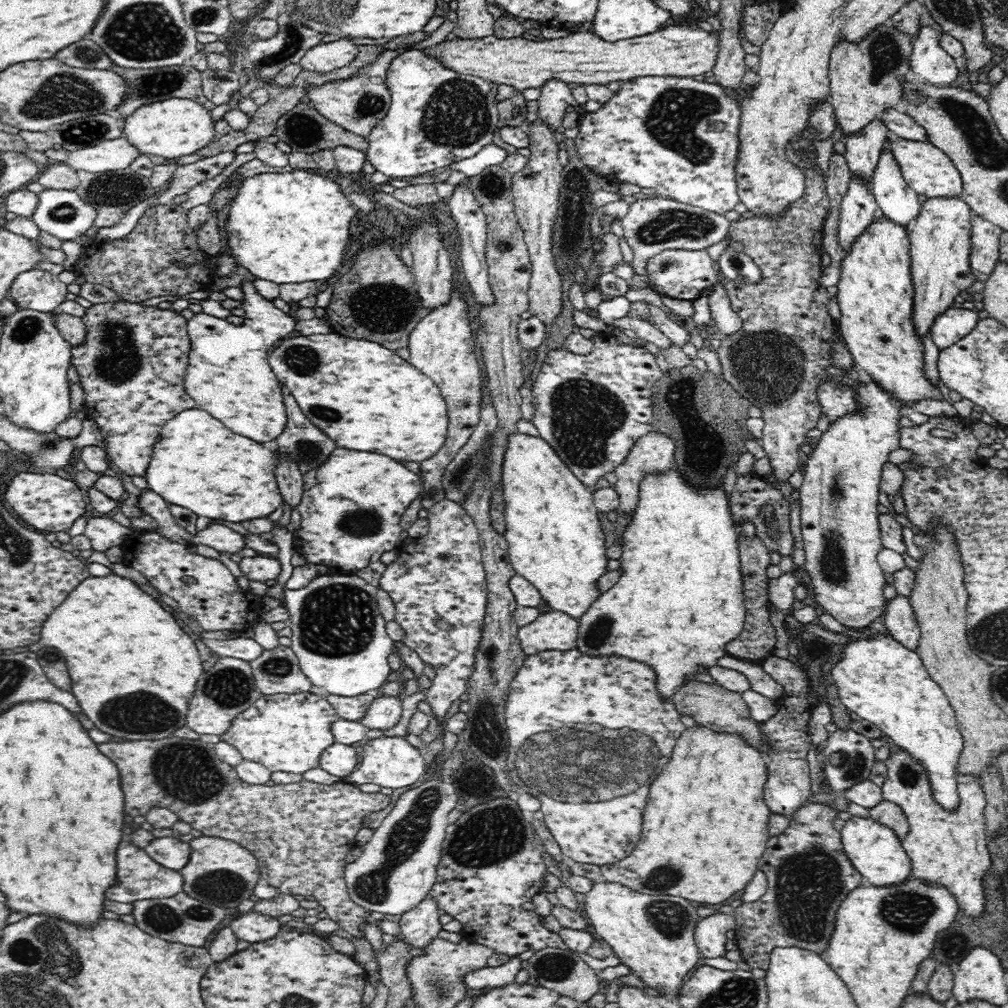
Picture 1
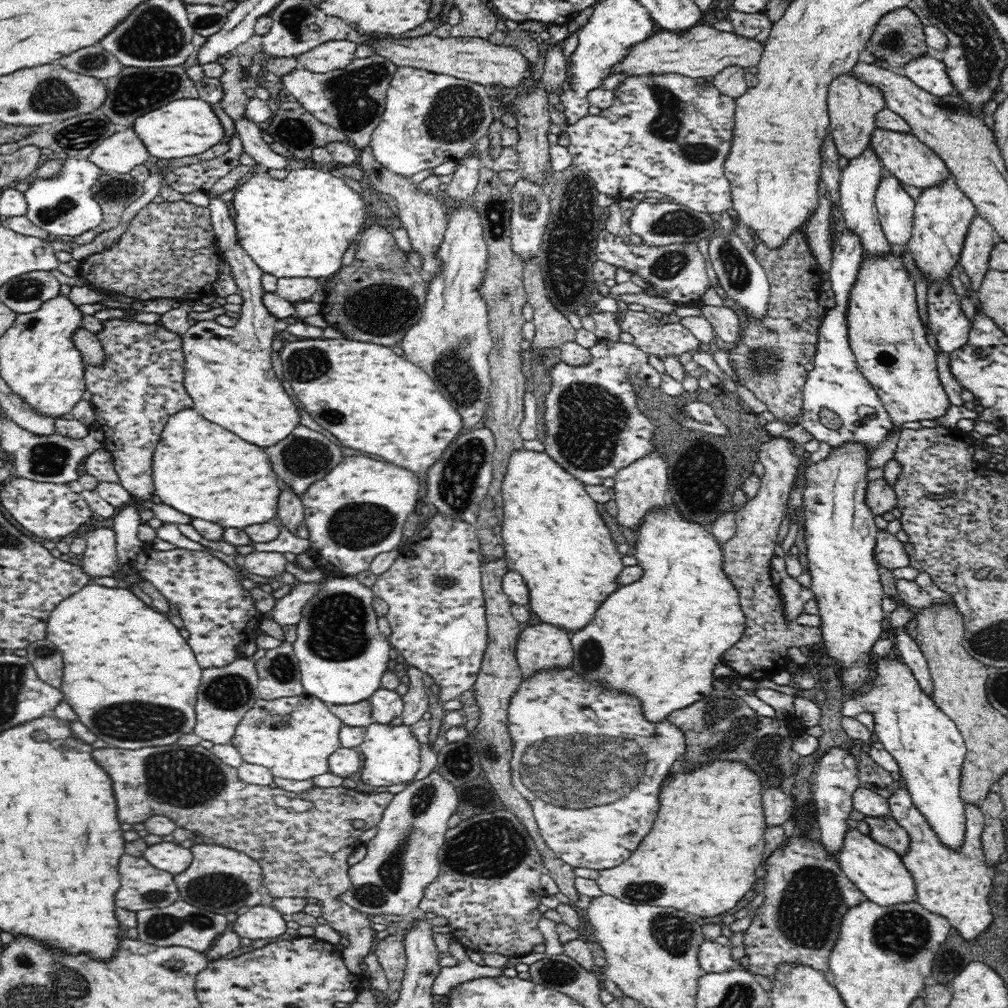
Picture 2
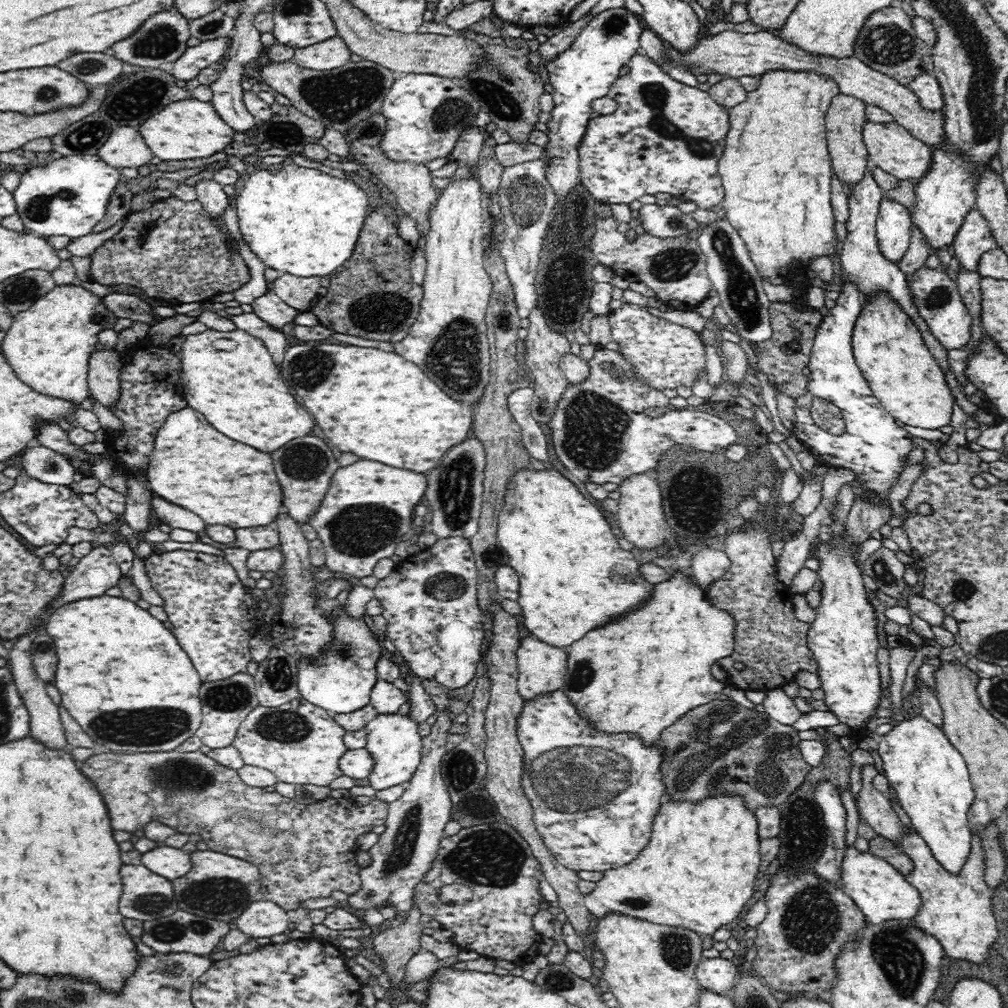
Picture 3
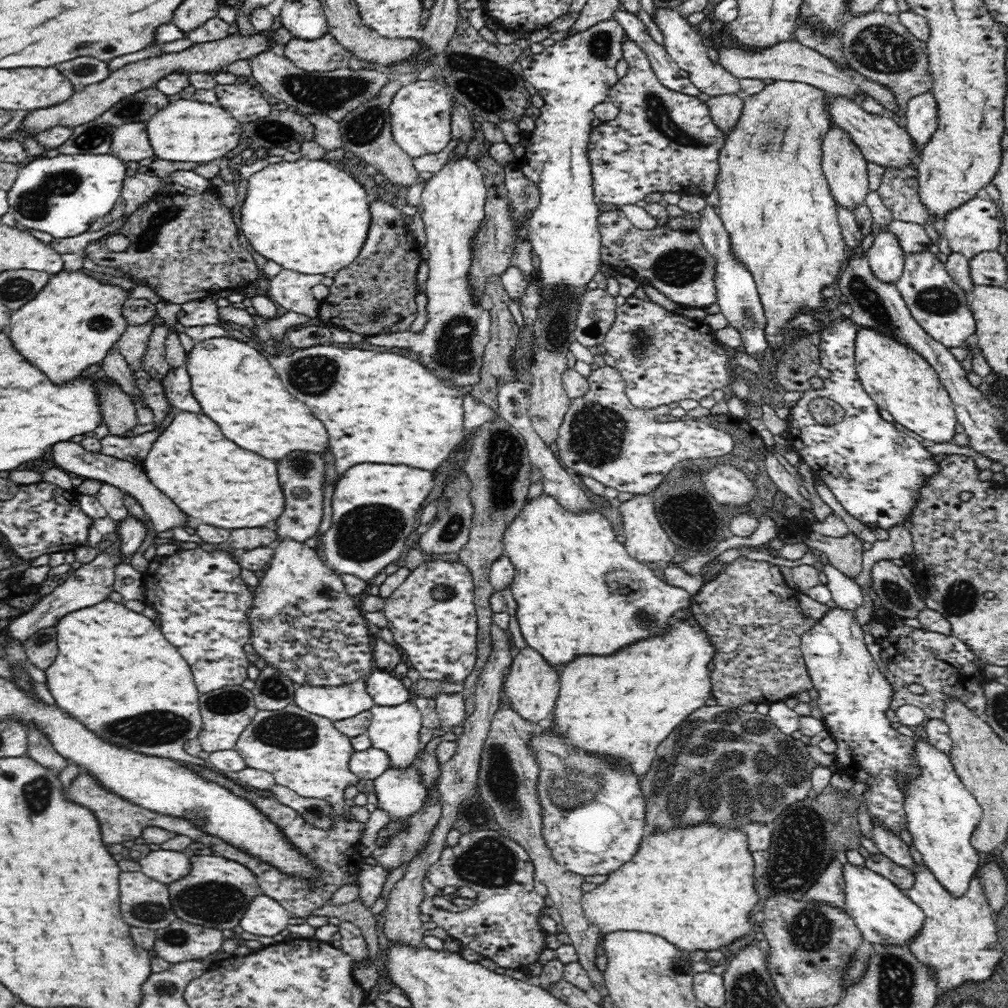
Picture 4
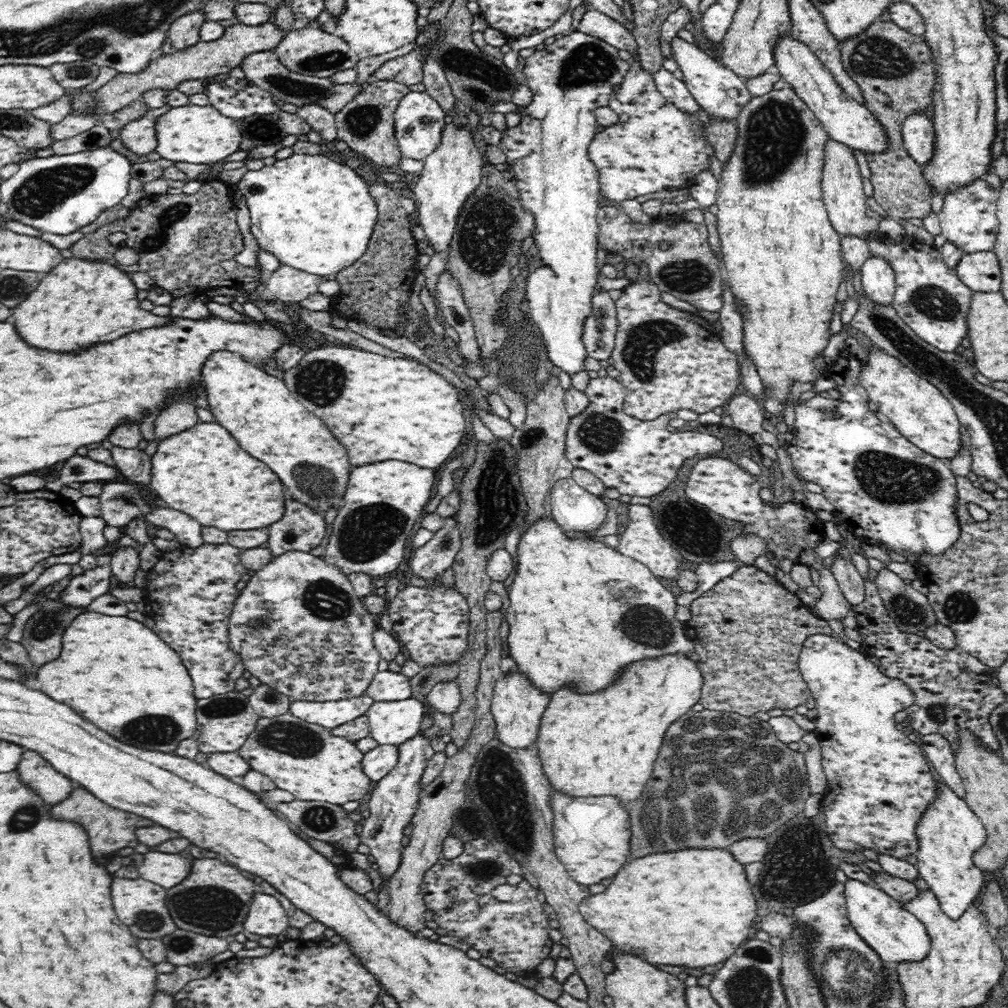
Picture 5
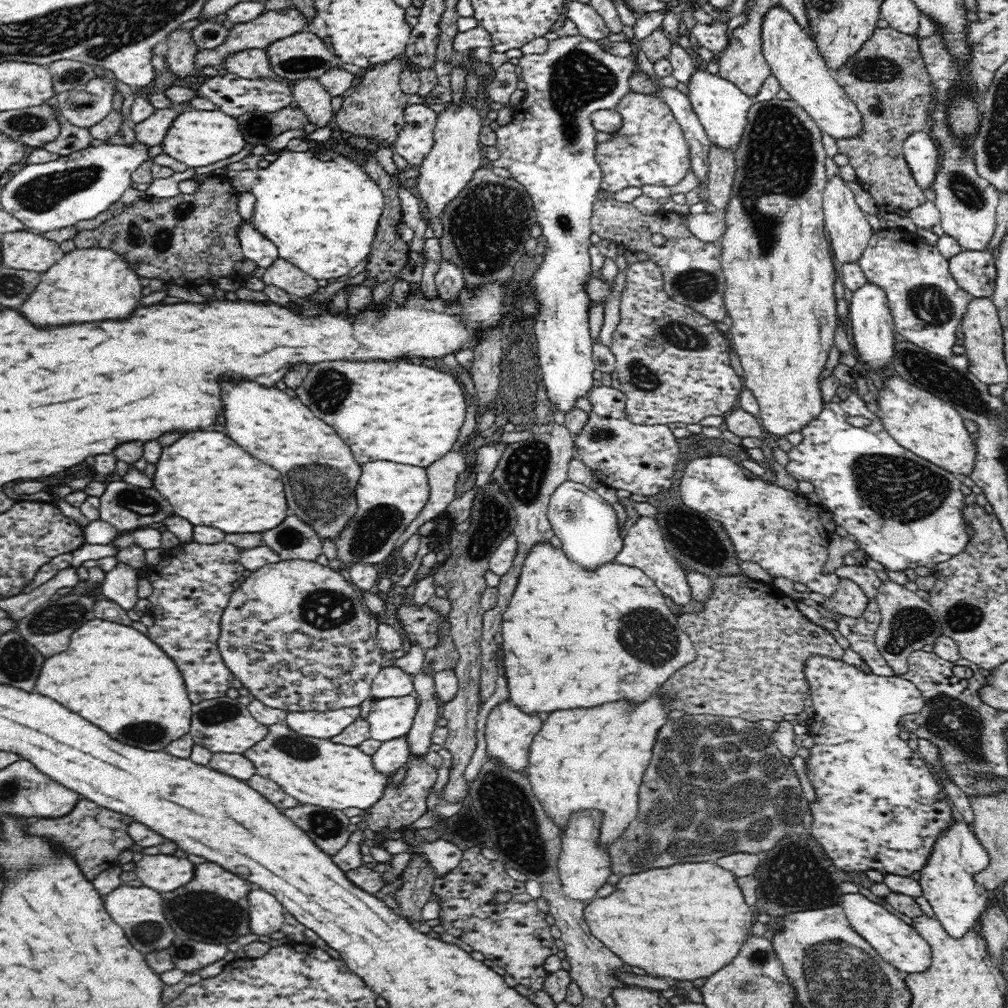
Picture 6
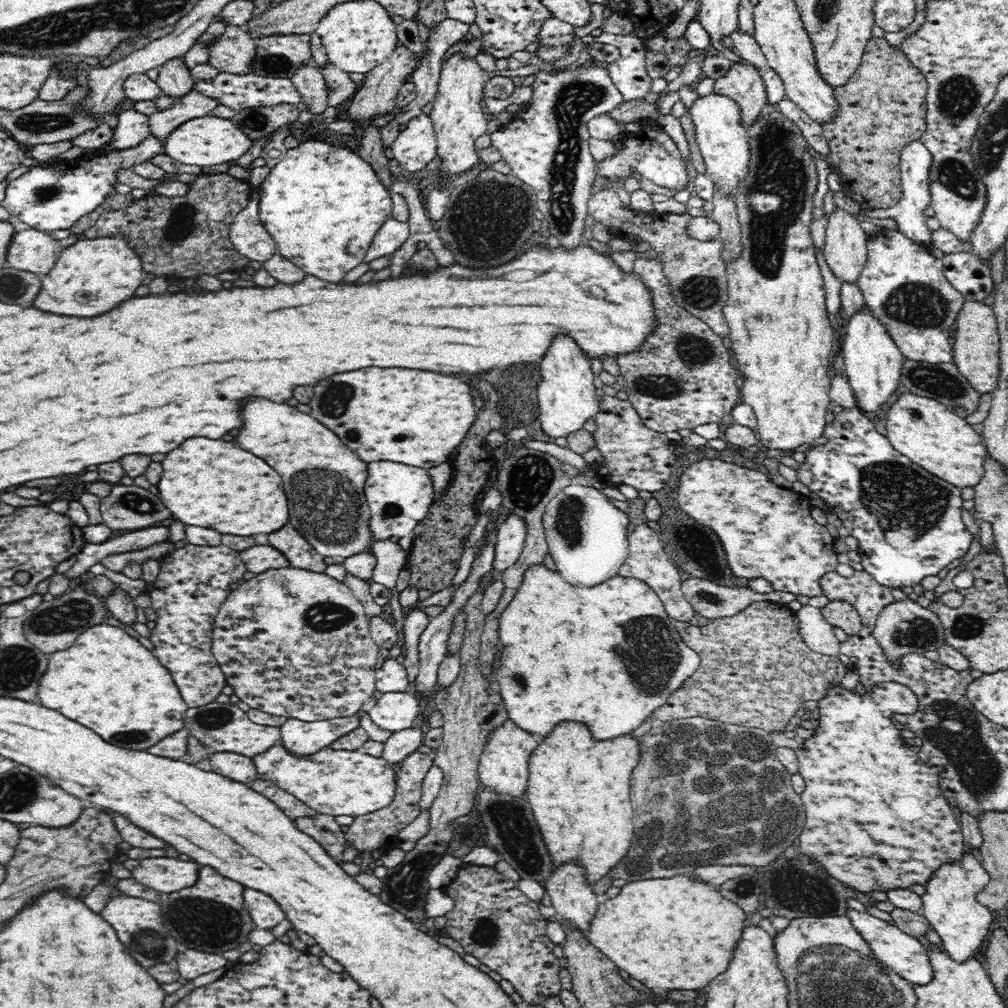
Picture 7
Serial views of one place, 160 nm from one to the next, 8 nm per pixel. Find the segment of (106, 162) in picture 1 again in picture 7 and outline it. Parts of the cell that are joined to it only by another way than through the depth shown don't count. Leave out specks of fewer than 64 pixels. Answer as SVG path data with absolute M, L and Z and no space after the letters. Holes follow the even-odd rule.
M192 90L183 97L176 98L169 109L156 111L147 116L151 133L165 140L180 125L210 115L218 105L220 104L217 100Z

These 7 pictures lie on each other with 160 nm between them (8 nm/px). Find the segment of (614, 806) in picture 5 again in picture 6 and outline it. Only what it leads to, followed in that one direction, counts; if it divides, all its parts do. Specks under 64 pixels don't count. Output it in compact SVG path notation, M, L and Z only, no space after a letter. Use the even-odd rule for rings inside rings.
M580 811L571 816L567 824L566 834L561 838L561 853L559 854L558 874L564 894L570 899L588 904L597 898L597 892L608 882L610 876L610 861L608 852L597 846L600 837L600 811Z

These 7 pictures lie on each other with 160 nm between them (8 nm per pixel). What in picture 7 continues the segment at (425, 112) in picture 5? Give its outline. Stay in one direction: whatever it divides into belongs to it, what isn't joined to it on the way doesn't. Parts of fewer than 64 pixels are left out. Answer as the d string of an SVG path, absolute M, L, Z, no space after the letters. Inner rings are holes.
M420 113L407 122L407 127L399 132L391 144L393 158L396 158L406 173L425 170L426 165L437 154L437 138L431 118Z

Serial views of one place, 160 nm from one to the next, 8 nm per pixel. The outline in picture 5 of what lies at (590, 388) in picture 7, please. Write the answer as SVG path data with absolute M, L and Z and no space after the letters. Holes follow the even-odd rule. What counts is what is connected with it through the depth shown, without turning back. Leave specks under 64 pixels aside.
M576 31L568 36L556 39L552 44L546 45L543 50L536 50L531 56L525 58L524 62L524 76L526 76L527 85L532 91L532 101L530 104L523 107L523 110L518 112L520 115L520 121L517 126L508 127L506 130L501 131L501 141L497 144L506 155L506 163L508 166L512 167L514 170L514 177L512 181L517 186L519 190L519 195L521 196L522 206L524 210L530 211L535 216L535 232L532 235L534 241L540 252L538 252L538 261L543 264L542 267L536 268L532 273L528 274L526 277L526 302L529 308L530 318L540 328L540 332L543 338L544 346L548 354L548 359L552 362L555 368L560 369L569 374L571 377L580 371L585 370L585 361L587 359L588 352L586 350L583 341L584 323L586 318L590 316L593 309L592 298L598 292L598 286L596 282L596 276L598 276L598 258L597 258L597 248L600 246L597 242L598 235L598 222L597 212L600 208L600 195L601 186L599 181L599 172L597 166L591 161L588 154L589 144L595 137L596 129L598 128L597 120L594 116L594 110L603 106L609 106L609 98L611 94L616 90L616 86L622 84L626 73L631 70L632 61L624 60L618 55L618 49L604 40L596 38L595 36L584 34L582 32Z

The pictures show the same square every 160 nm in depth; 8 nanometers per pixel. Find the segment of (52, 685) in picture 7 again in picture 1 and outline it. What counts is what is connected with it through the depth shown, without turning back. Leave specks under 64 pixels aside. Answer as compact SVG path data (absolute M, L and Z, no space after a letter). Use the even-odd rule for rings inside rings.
M108 575L103 577L88 577L82 581L67 598L64 599L55 609L52 614L44 621L41 628L41 637L38 642L30 644L25 650L37 652L40 646L54 646L56 650L62 652L62 656L66 658L68 664L68 672L72 678L72 694L76 696L76 700L82 704L81 712L93 723L93 726L104 734L108 734L116 738L116 742L142 742L142 740L164 740L176 734L178 728L184 728L187 724L188 710L190 708L191 698L193 697L198 679L204 672L202 669L202 660L196 650L196 645L190 636L184 636L182 628L174 622L174 618L160 608L160 604L148 595L142 592L140 587L129 578L119 575Z

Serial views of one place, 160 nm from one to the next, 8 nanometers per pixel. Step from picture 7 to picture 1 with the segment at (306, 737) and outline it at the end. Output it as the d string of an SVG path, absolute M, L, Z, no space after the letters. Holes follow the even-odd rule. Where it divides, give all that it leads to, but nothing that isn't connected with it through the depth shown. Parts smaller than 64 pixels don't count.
M319 572L317 577L310 579L305 582L305 585L298 590L290 590L283 587L285 606L289 610L289 620L288 625L292 630L291 637L291 649L295 652L298 657L300 668L302 672L308 677L308 680L312 685L324 688L326 692L330 695L336 695L341 697L355 697L359 694L364 694L368 690L378 690L380 686L387 682L388 674L390 674L390 666L388 665L388 656L394 652L395 642L392 641L388 634L386 633L386 619L380 614L377 605L377 589L373 585L368 584L362 578L358 577L356 574L352 575L326 575Z

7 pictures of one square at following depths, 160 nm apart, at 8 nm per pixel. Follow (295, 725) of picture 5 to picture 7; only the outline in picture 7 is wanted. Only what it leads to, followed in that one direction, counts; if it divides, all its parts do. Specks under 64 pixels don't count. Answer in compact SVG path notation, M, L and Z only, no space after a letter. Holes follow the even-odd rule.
M280 745L272 746L268 752L252 759L259 779L274 782L320 814L346 815L355 819L387 807L395 795L397 767L382 757L370 756L361 750L332 750L328 747L312 756L296 757Z

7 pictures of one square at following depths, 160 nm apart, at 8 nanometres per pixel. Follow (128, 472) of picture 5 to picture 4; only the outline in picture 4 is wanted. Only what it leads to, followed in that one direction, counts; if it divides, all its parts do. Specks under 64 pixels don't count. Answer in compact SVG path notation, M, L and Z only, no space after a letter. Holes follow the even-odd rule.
M156 429L131 437L108 435L101 440L102 452L120 460L130 461L132 465L143 466L143 462L157 438Z

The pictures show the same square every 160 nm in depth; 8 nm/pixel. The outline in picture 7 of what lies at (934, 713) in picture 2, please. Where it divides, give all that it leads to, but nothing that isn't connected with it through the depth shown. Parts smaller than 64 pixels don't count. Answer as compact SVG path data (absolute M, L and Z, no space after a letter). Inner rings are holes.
M967 849L962 860L942 865L925 884L926 892L921 896L921 914L928 919L932 928L941 938L942 948L953 961L960 964L984 950L992 931L992 911L980 905L977 894L989 883L986 869L977 854Z

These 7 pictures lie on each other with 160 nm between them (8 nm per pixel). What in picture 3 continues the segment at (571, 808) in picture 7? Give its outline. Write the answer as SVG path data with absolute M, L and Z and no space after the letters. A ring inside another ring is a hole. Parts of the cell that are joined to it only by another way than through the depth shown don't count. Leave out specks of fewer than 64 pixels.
M676 571L669 581L653 585L653 593L649 601L644 603L639 609L628 613L622 622L614 621L613 623L608 623L598 628L598 630L592 630L592 632L588 632L582 640L577 640L574 644L564 648L564 651L566 651L567 672L561 689L564 691L564 695L568 697L569 702L576 707L578 715L583 720L587 720L587 724L589 724L593 730L601 734L610 734L611 736L616 736L616 734L632 734L641 739L643 746L647 748L652 748L652 746L656 747L664 730L674 726L674 724L680 721L680 718L683 718L690 710L694 710L696 707L722 698L721 692L725 687L725 683L716 679L712 673L710 673L710 667L714 666L718 660L726 658L733 653L733 634L734 619L732 619L732 615L726 611L712 607L710 601L706 601L704 589L700 589L695 582L690 583L690 581L684 577L684 572Z

